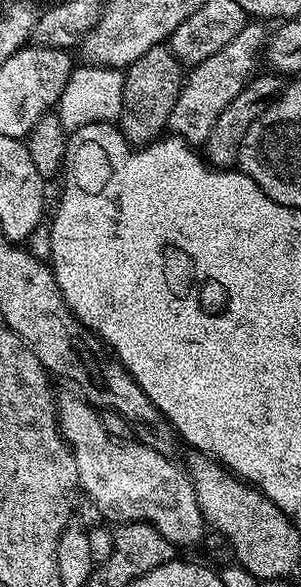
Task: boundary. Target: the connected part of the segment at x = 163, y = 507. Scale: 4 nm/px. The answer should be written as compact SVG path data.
M71 395L56 400L56 423L72 447L74 462L78 462L83 495L93 500L103 519L116 520L117 525L147 522L173 546L188 548L200 544L206 536L206 525L185 469L171 464L165 453L143 442L121 442L111 437L103 429L101 413L83 396Z

